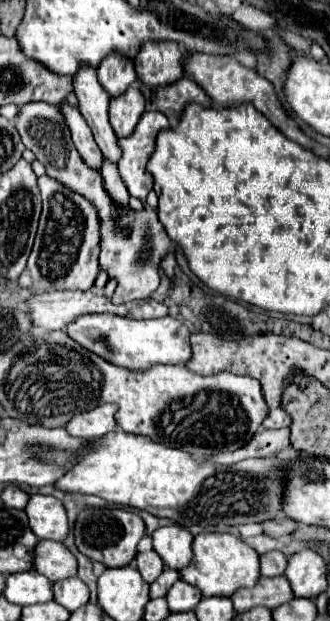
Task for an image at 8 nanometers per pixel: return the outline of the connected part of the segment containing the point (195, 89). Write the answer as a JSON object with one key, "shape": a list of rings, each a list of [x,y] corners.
{"shape":[[[181,78],[179,82],[159,88],[155,92],[157,110],[167,114],[167,118],[171,120],[173,126],[181,120],[185,106],[191,102],[201,104],[203,108],[211,106],[211,98],[201,90],[201,86],[195,80],[189,80],[189,78]]]}

